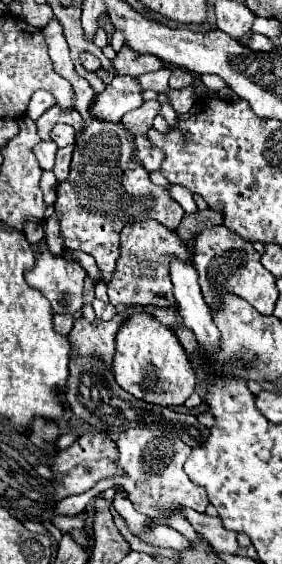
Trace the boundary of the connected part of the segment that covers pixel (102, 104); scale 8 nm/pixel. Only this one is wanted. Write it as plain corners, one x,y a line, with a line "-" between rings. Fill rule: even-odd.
115,76
107,88
97,94
91,112
107,122
121,122
121,118
139,108
145,100
143,100
143,90
137,82
137,78
131,76

